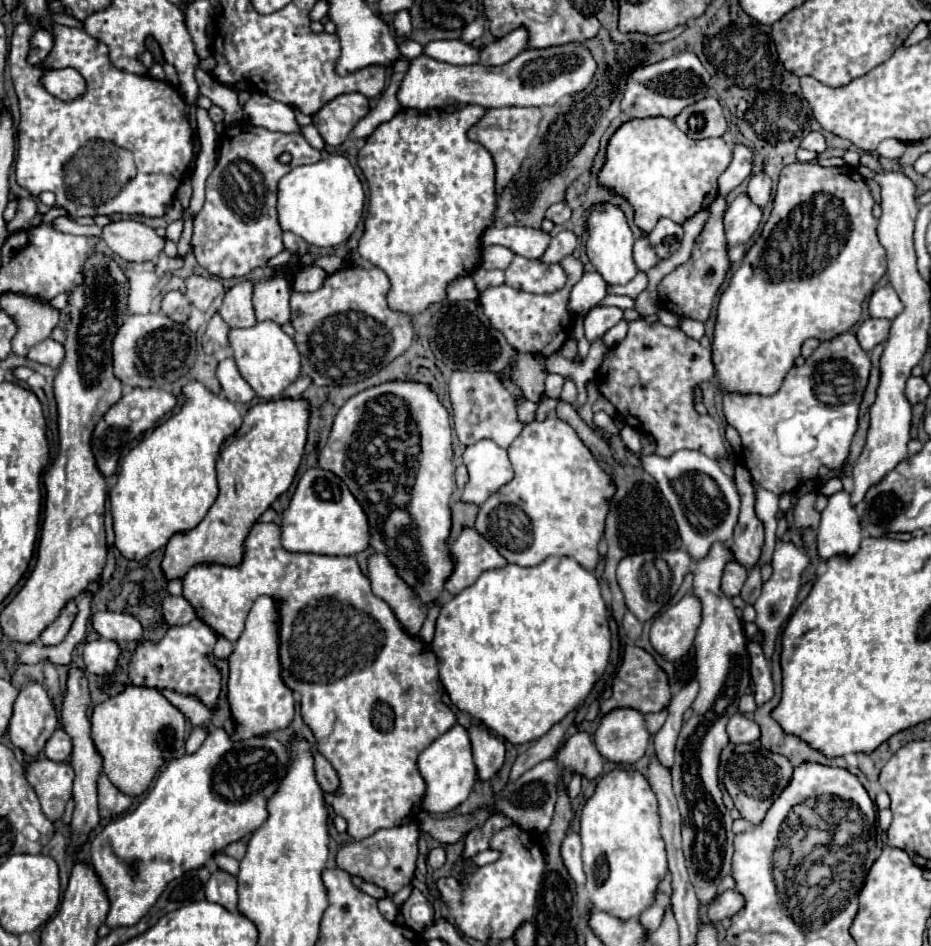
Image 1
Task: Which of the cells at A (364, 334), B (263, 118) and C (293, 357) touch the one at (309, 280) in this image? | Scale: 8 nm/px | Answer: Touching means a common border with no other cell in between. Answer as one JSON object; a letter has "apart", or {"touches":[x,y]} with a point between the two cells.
{"A":{"touches":[311,291]},"B":"apart","C":"apart"}

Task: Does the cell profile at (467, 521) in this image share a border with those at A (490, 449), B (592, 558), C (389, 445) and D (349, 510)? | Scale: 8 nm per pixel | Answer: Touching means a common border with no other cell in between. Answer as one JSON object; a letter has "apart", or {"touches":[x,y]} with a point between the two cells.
{"A":{"touches":[467,503]},"B":{"touches":[475,517]},"C":{"touches":[450,524]},"D":"apart"}

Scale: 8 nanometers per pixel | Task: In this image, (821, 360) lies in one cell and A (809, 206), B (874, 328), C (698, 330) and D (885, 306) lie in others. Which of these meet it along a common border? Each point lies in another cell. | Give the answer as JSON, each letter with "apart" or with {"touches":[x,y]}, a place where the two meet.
{"A":{"touches":[760,394]},"B":{"touches":[860,345]},"C":"apart","D":"apart"}

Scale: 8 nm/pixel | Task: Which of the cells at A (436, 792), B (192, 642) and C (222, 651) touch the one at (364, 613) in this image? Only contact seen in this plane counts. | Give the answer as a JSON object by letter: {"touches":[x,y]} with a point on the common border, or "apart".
{"A":{"touches":[417,762]},"B":{"touches":[208,626]},"C":{"touches":[226,639]}}

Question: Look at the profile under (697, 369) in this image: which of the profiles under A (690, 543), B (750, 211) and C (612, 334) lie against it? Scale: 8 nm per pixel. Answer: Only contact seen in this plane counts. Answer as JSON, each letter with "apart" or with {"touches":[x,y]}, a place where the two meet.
{"A":{"touches":[688,449]},"B":"apart","C":{"touches":[622,340]}}

